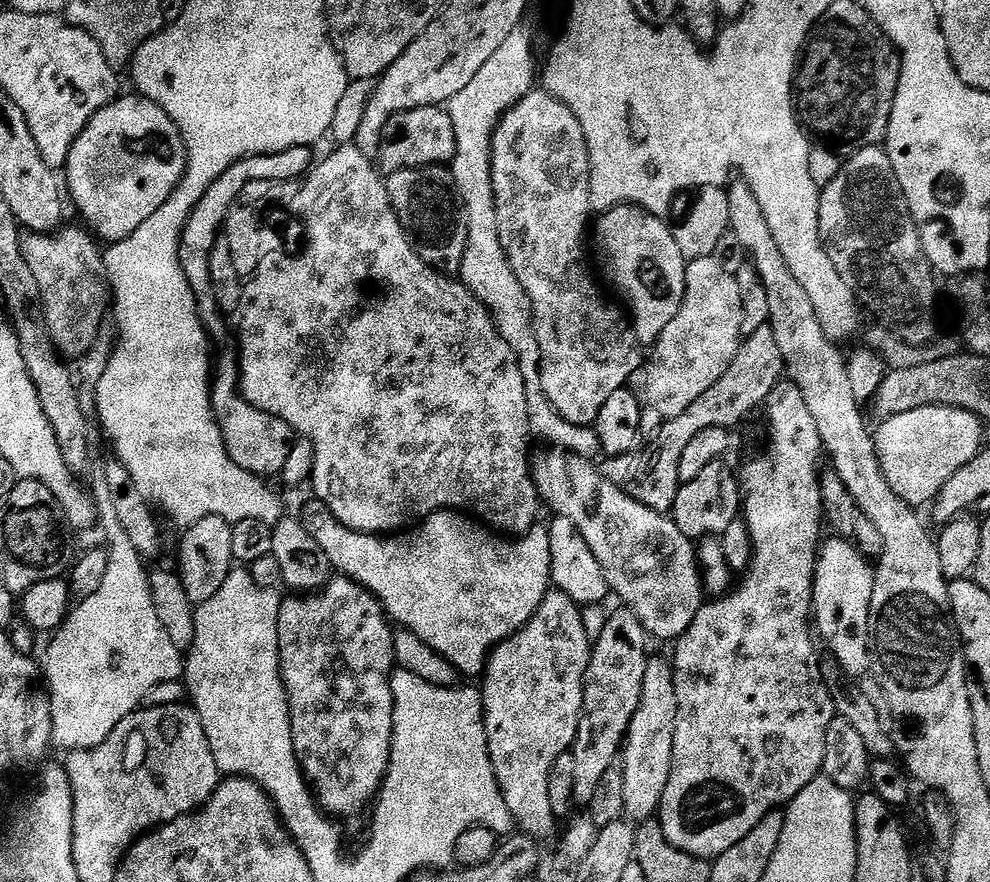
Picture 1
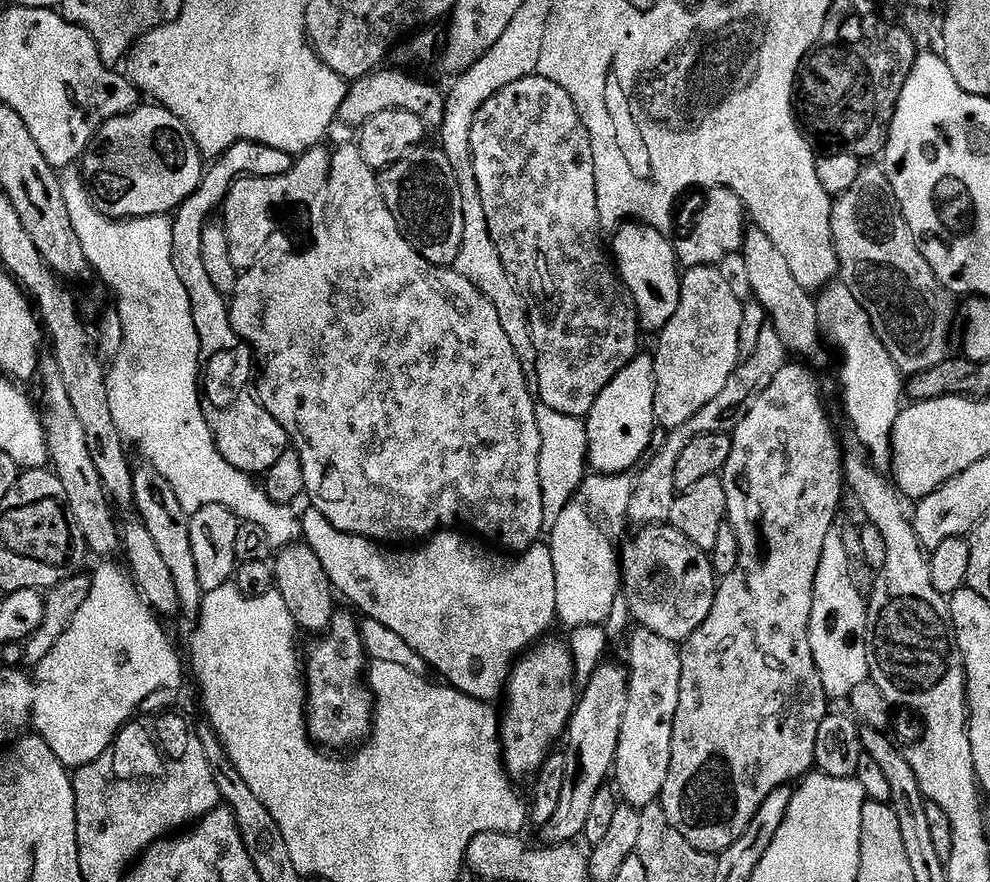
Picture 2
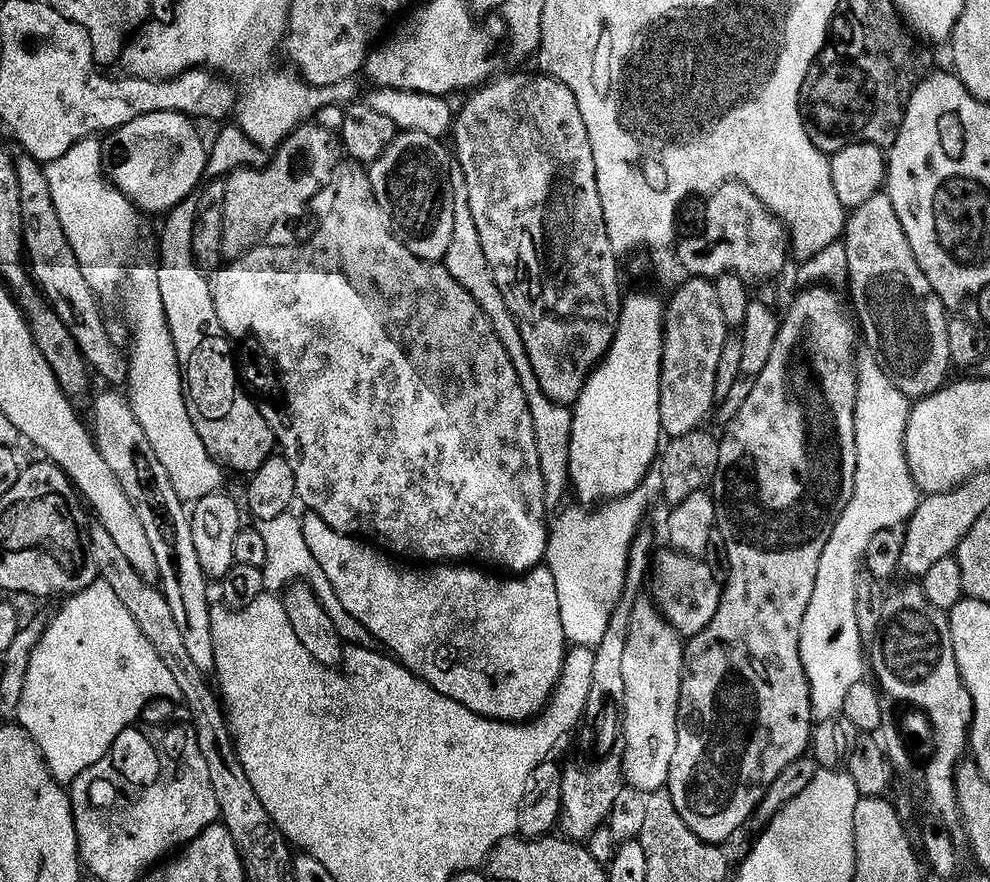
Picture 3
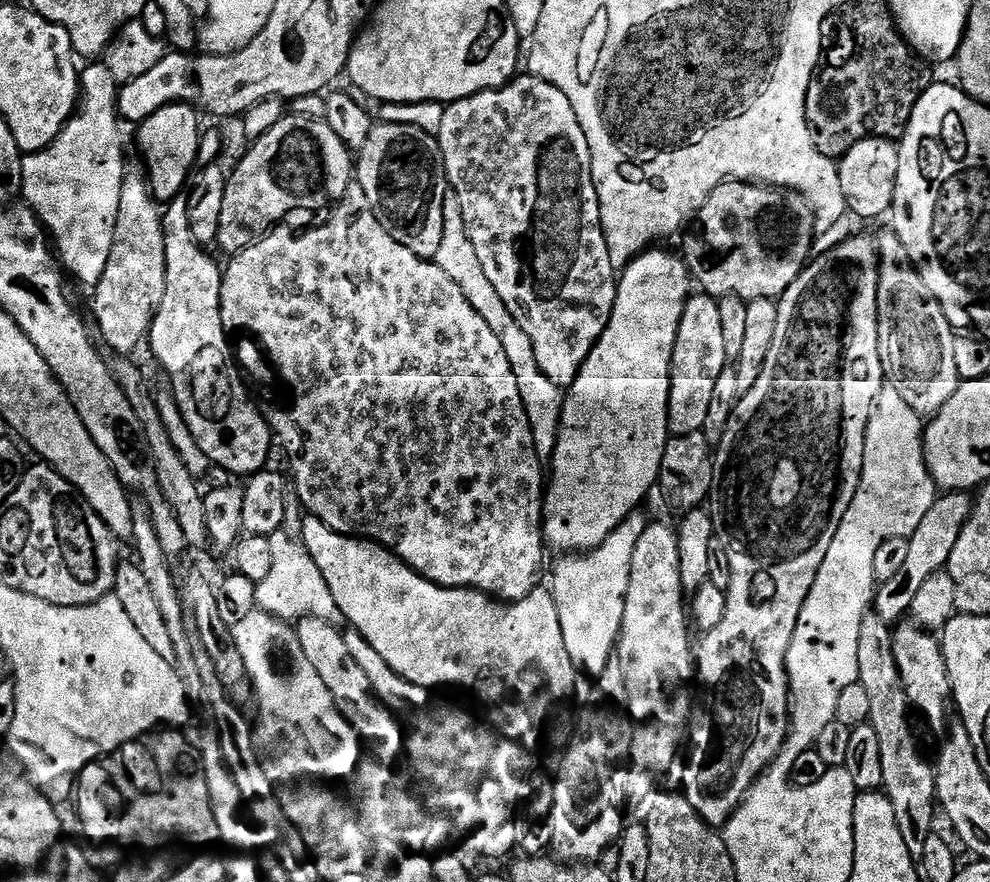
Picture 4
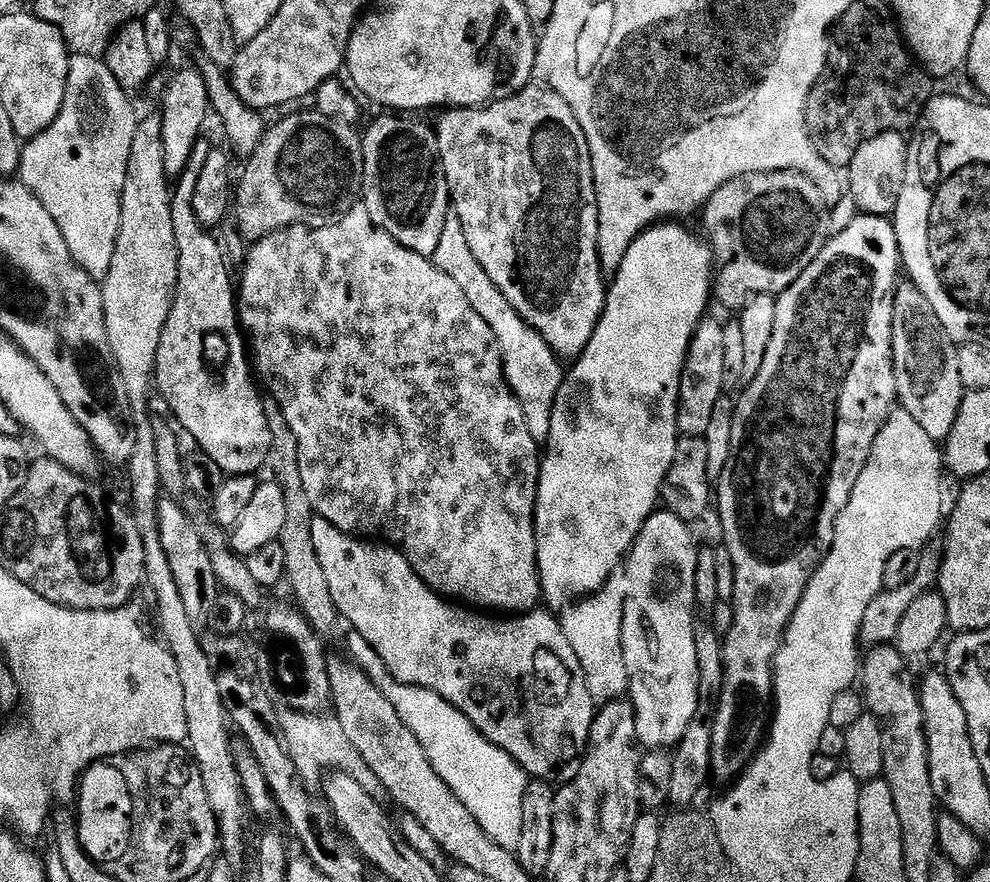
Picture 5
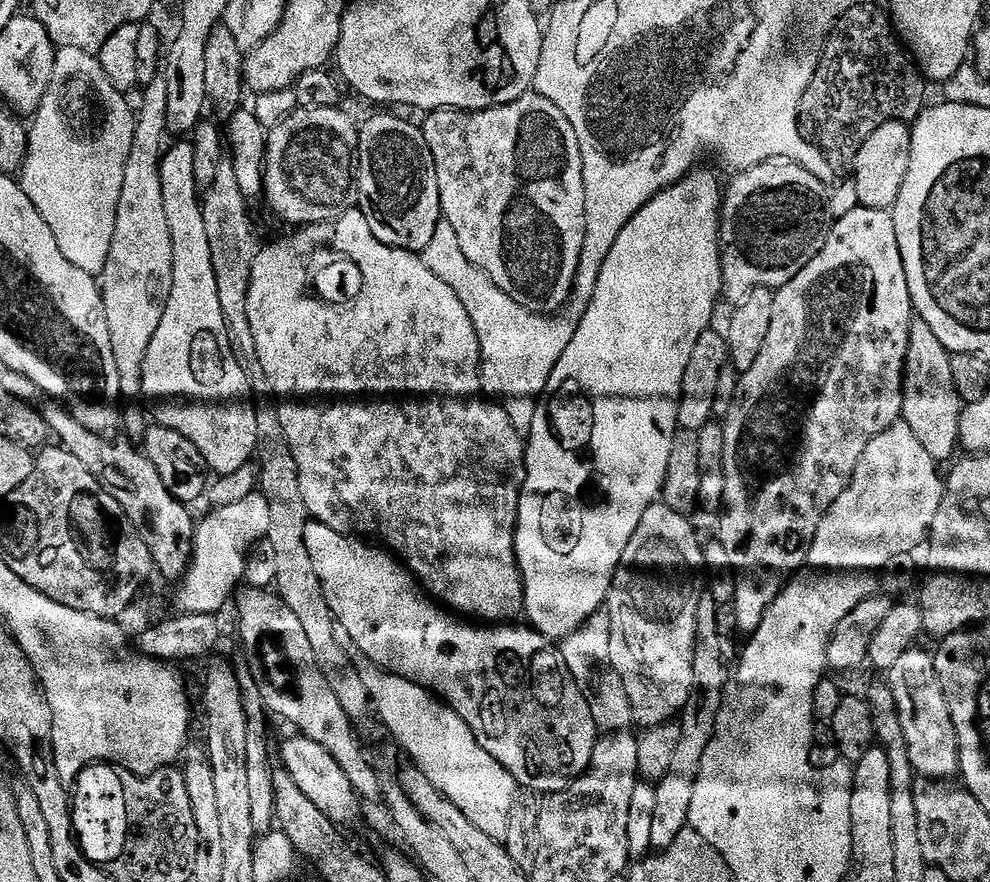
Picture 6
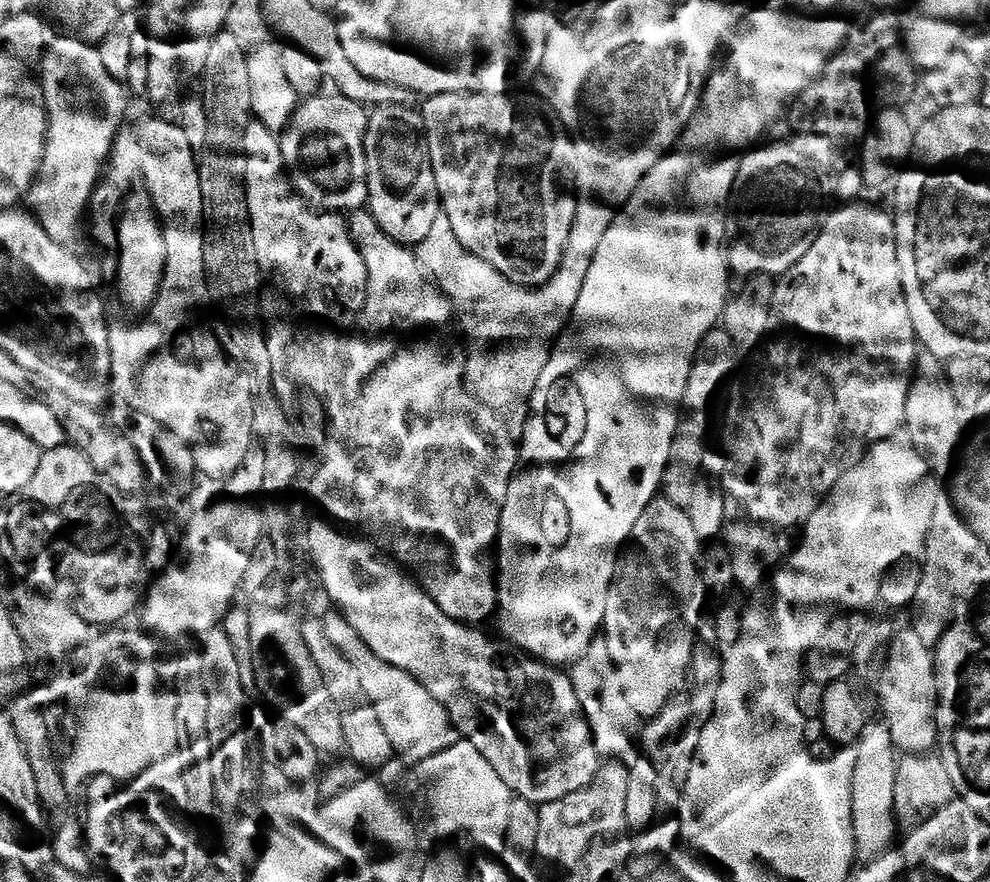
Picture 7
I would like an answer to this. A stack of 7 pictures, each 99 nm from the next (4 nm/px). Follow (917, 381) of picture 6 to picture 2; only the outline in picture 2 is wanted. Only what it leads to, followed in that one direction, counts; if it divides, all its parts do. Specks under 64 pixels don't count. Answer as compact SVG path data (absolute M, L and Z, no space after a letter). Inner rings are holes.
M876 162L869 164L872 164L869 168L868 165L861 167L857 181L832 201L832 237L836 239L836 253L840 263L838 276L845 286L848 287L850 294L854 294L854 298L858 298L862 310L866 310L866 314L870 314L870 322L874 326L878 338L882 338L882 346L886 346L890 358L894 358L897 370L905 377L911 378L949 359L950 352L948 352L948 347L952 344L952 303L954 303L954 297L952 293L944 289L942 282L938 282L934 270L930 270L930 262L926 262L926 258L922 258L922 254L916 245L914 234L902 214L902 206L894 194L894 186L890 186L890 178L884 173L883 167Z

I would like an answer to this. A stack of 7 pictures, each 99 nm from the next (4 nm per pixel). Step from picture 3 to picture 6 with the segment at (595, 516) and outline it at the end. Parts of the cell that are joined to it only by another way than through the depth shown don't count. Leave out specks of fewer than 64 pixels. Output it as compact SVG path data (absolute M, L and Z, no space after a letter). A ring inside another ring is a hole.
M601 610L595 616L589 616L577 632L563 640L559 649L566 658L566 666L570 666L574 682L578 682L582 694L588 699L597 729L605 733L631 729L634 721L630 698L622 678L612 669L610 662L610 618L607 611Z

